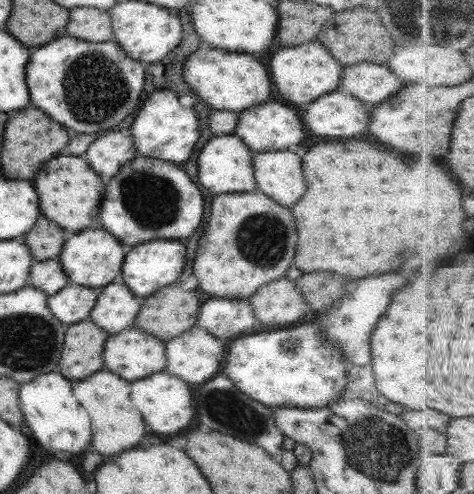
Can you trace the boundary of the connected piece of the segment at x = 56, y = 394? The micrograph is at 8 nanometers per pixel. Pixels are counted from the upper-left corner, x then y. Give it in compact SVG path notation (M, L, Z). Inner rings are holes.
M47 372L41 376L34 376L18 388L19 408L22 412L24 427L28 434L35 438L35 442L45 450L59 450L79 454L89 444L89 418L75 402L69 382L55 374Z

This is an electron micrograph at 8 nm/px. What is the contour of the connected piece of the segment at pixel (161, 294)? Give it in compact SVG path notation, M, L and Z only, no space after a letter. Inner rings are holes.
M173 285L161 287L155 294L141 300L133 328L145 331L166 343L179 333L196 326L199 305L193 292L179 290Z

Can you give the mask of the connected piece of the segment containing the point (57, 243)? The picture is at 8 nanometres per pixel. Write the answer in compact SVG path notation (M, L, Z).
M37 218L35 224L21 236L21 240L25 240L25 246L36 261L56 260L53 256L57 256L63 246L63 232L49 220Z

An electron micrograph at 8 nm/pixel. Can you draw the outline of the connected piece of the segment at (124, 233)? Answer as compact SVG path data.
M137 155L105 184L97 222L103 230L129 248L153 238L187 238L201 224L203 216L203 198L197 188L199 185L193 184L175 164Z

